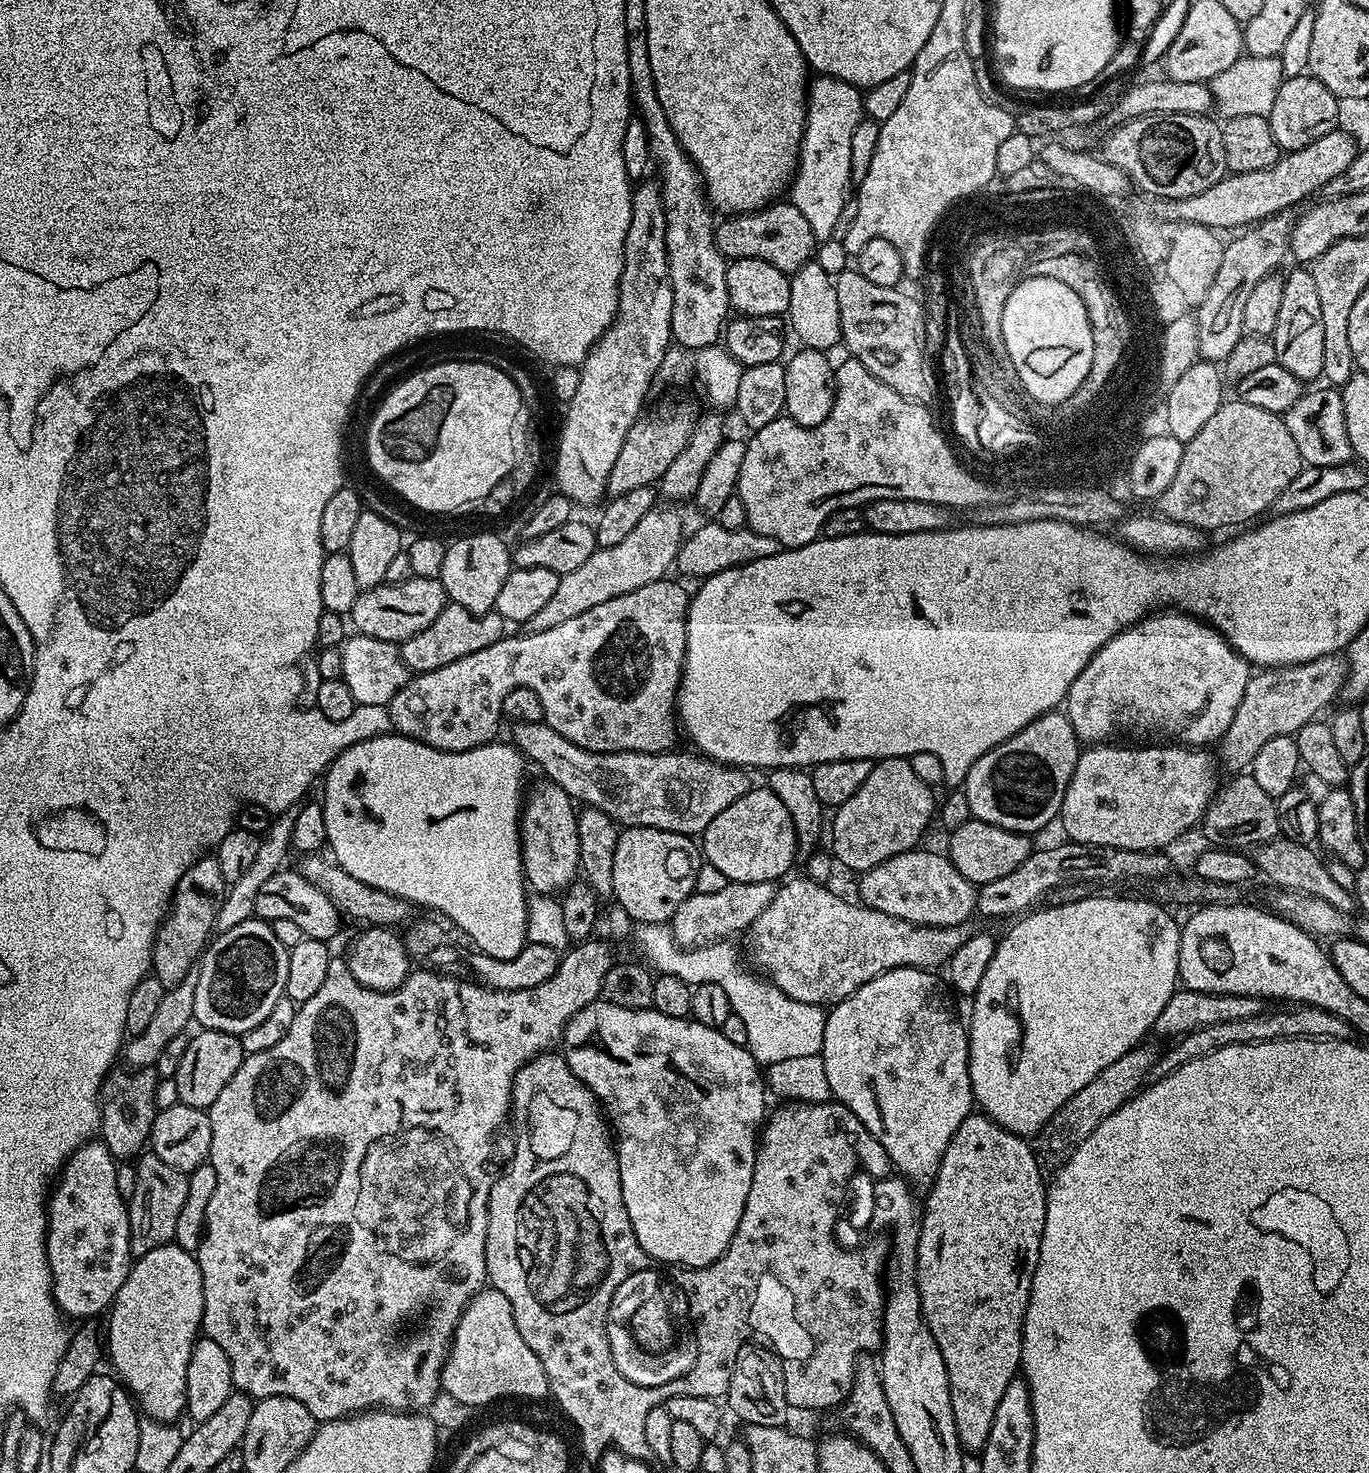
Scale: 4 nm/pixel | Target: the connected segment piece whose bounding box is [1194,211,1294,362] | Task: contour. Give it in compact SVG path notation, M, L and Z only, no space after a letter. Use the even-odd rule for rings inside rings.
M1291 211L1280 212L1276 216L1267 216L1255 226L1249 226L1224 245L1222 262L1218 265L1218 274L1214 283L1194 315L1198 326L1198 350L1208 362L1223 362L1230 350L1246 335L1242 313L1246 307L1246 298L1262 282L1262 278L1273 275L1276 268L1289 255L1292 242L1294 216Z

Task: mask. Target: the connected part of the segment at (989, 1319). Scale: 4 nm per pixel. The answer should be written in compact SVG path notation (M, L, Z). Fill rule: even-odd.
M973 1114L967 1116L954 1130L954 1138L946 1146L946 1154L942 1154L940 1169L927 1189L928 1201L922 1204L920 1221L920 1237L916 1251L916 1285L920 1295L920 1309L924 1320L930 1326L930 1334L934 1334L934 1342L938 1342L938 1350L942 1350L942 1362L946 1362L946 1374L950 1378L950 1402L954 1406L954 1422L958 1430L960 1447L969 1453L976 1454L986 1446L986 1438L990 1438L990 1426L994 1426L994 1413L998 1411L998 1402L1002 1402L1002 1394L1006 1394L1006 1386L1017 1379L1021 1371L1020 1355L1022 1354L1022 1334L1024 1333L1024 1315L1028 1309L1028 1299L1032 1289L1034 1270L1038 1262L1038 1250L1042 1242L1042 1230L1046 1222L1046 1176L1040 1173L1040 1164L1032 1153L1027 1139L1002 1126L998 1126L988 1116Z

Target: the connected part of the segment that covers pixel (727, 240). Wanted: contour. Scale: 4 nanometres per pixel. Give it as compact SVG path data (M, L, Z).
M772 202L751 214L732 214L715 225L716 245L729 261L742 258L758 258L778 266L778 270L789 274L802 270L802 266L813 263L818 239L805 215L791 202Z

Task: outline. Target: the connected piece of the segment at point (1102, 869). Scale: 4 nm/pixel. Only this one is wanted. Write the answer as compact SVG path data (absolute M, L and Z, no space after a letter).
M1063 842L1053 848L1037 847L1018 866L1018 870L1010 870L1003 878L994 878L994 882L979 885L976 894L976 912L979 915L1012 916L1019 918L1029 910L1035 909L1040 900L1047 897L1055 888L1063 888L1066 884L1120 884L1123 880L1160 880L1169 875L1168 860L1163 851L1135 852L1121 848L1093 848L1087 844Z

